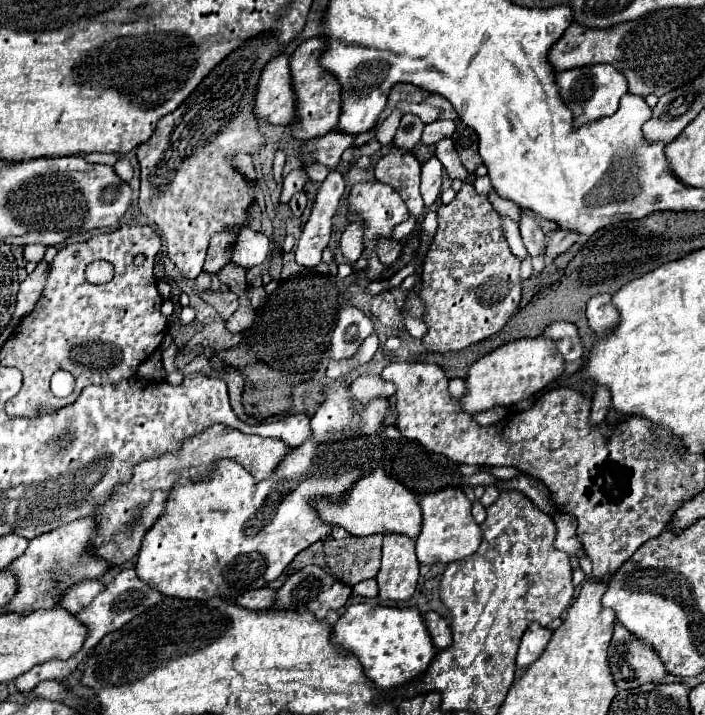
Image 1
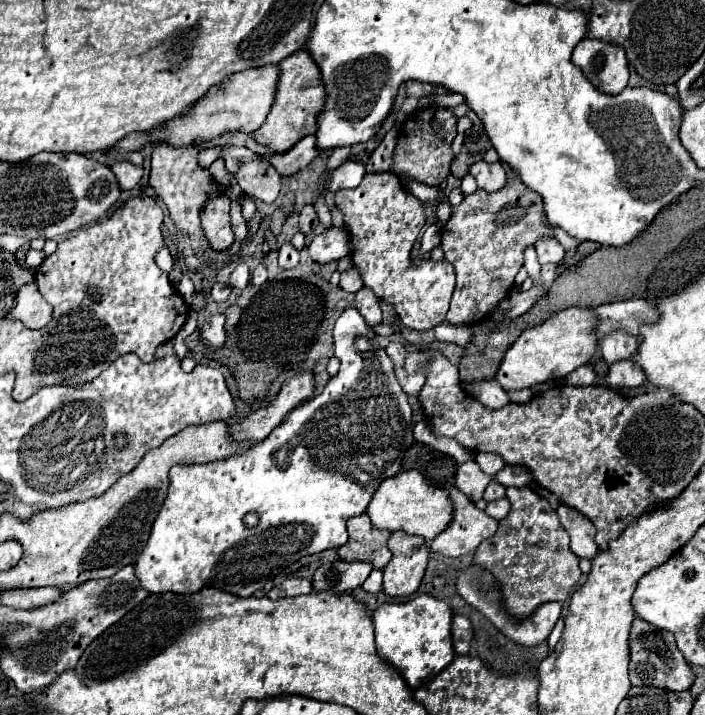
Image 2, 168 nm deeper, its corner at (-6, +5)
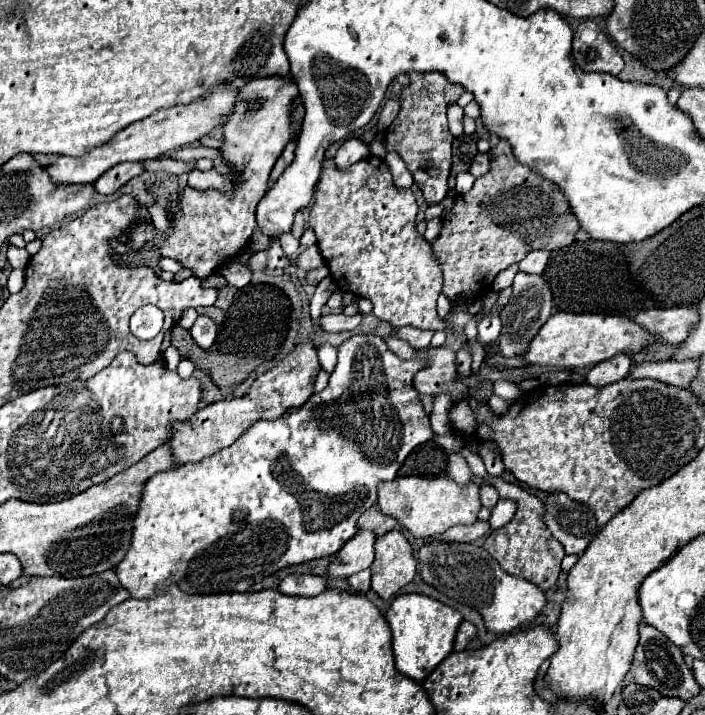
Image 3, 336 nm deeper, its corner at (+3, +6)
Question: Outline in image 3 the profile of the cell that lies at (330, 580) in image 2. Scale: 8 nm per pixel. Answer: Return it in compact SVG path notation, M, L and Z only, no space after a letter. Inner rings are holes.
M357 532L347 544L335 554L335 560L327 568L327 578L349 578L373 564L373 532Z

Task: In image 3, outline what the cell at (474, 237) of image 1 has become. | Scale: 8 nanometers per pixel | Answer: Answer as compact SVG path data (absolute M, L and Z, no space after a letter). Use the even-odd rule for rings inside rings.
M499 142L491 148L491 154L495 156L495 162L491 164L491 172L483 178L477 178L473 188L467 194L457 196L453 208L443 216L441 220L441 234L433 244L433 252L437 260L443 266L443 294L449 300L479 300L479 296L491 292L493 280L499 272L503 272L507 266L517 264L525 258L527 252L541 248L541 250L559 250L569 246L575 240L575 232L579 230L579 224L575 216L567 208L567 200L559 196L559 190L549 180L541 178L539 174L531 172L529 168L521 166L507 142Z

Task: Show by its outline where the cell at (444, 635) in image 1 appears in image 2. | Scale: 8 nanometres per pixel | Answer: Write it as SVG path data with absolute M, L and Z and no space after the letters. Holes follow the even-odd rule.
M464 615L454 617L452 637L454 637L456 653L466 655L470 651L470 643L472 643L472 637L474 637L474 629L472 629L472 623L470 623L468 617L464 617Z

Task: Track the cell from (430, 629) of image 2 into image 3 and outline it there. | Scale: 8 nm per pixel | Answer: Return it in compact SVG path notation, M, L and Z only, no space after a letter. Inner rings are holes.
M401 594L385 612L385 620L393 632L397 670L413 682L423 682L435 670L435 666L453 652L455 632L463 618L457 610L441 604L435 598L423 594Z

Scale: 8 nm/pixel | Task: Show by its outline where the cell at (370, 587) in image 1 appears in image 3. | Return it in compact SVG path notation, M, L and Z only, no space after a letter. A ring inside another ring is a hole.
M363 570L363 572L357 572L355 576L349 576L349 584L359 594L367 592L371 588L371 572L369 570Z

